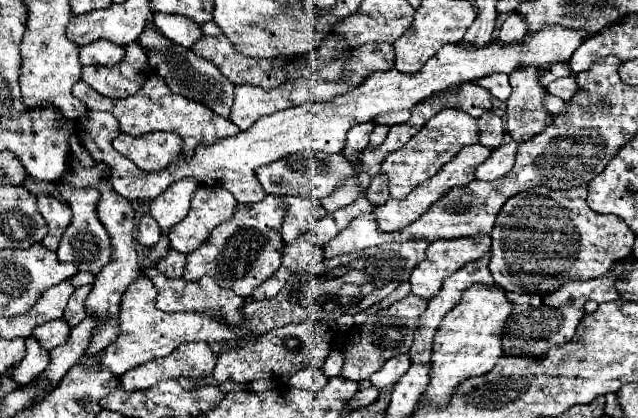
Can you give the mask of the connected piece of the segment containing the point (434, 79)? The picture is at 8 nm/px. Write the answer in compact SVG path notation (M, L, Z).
M543 28L543 32L535 32L529 36L529 40L523 44L491 44L491 48L479 48L475 52L467 52L463 44L445 44L427 64L423 66L421 72L403 76L397 70L391 72L373 72L365 84L359 88L353 88L345 96L337 96L331 102L311 102L287 110L279 110L271 116L259 118L249 130L239 132L231 138L217 140L211 146L203 146L195 150L193 160L183 160L181 156L175 160L175 164L163 172L153 172L145 174L135 168L131 160L127 160L123 154L119 154L113 148L115 136L121 132L119 122L115 120L113 114L109 112L93 112L87 110L83 118L75 122L75 134L79 136L81 144L89 148L91 156L95 160L101 160L111 166L111 184L117 194L121 194L127 200L153 200L159 196L167 186L181 178L195 178L203 186L219 186L229 190L237 202L259 202L265 198L265 190L259 184L255 176L255 168L265 166L269 162L275 162L283 156L301 152L301 150L323 150L323 152L341 152L345 144L345 134L349 128L361 122L371 122L377 114L391 112L391 110L409 110L417 102L433 96L435 92L443 92L453 84L459 82L469 82L481 76L489 76L495 72L505 72L511 74L515 68L523 64L535 64L535 66L545 66L553 62L567 62L575 48L583 42L583 32L575 32L569 28Z

